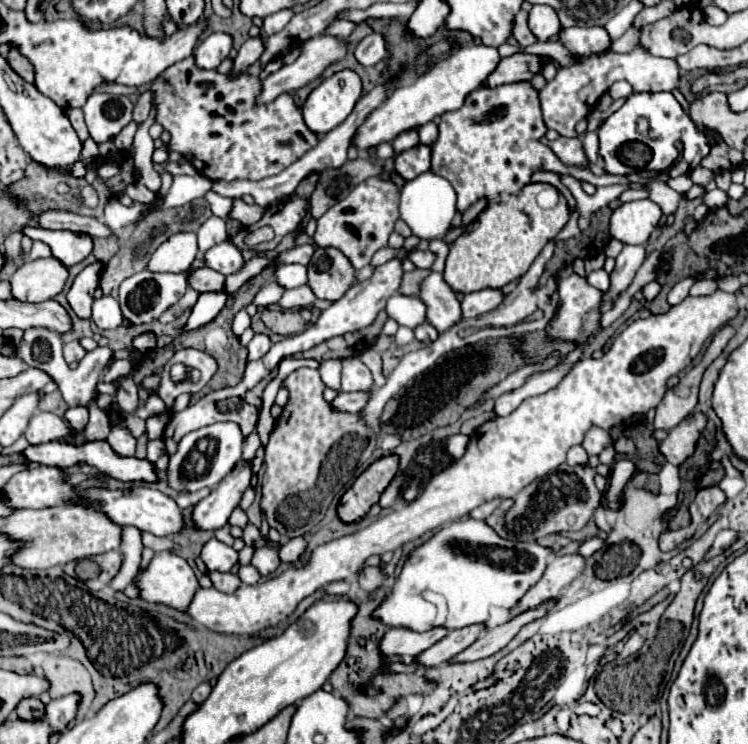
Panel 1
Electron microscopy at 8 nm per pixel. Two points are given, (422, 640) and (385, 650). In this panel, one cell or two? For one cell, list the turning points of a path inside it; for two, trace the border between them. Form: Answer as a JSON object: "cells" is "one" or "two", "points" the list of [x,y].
{"cells":"one","points":[[403,641]]}

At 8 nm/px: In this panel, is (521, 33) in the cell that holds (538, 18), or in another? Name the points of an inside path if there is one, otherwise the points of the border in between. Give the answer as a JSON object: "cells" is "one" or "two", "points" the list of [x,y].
{"cells":"two","points":[[529,12],[527,19],[528,26],[530,27],[532,34],[534,34],[534,36],[537,38],[537,41]]}

